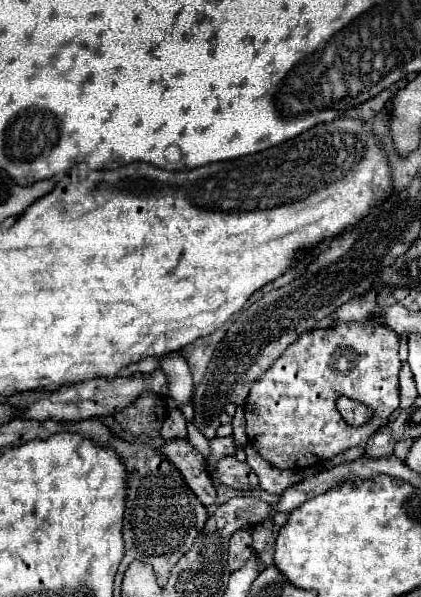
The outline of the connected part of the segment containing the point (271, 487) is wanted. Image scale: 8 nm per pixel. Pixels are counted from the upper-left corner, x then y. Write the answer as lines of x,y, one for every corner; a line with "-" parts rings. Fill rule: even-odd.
249,444
245,448
247,454
247,464
255,470
255,474
259,476
259,486
271,494
281,494
287,486
291,486
293,482
301,480
301,474
295,470
281,470
273,464
269,464
267,460
263,460
259,456
259,452

